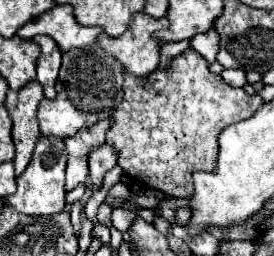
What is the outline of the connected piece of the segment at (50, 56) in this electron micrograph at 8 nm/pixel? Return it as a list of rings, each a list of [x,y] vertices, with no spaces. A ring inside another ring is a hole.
[[[35,36],[35,44],[39,44],[41,54],[37,58],[37,80],[45,88],[45,98],[55,98],[55,82],[61,68],[61,50],[49,36]]]

